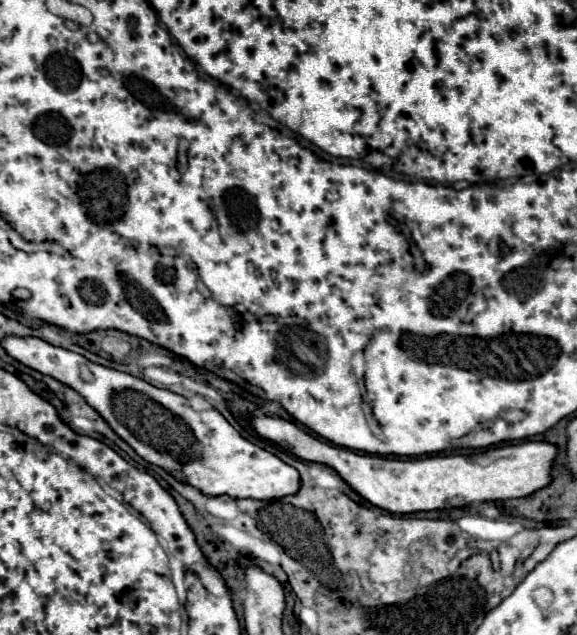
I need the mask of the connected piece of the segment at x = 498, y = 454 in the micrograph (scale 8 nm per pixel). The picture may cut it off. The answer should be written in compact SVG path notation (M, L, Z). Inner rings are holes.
M256 413L254 429L260 437L280 445L302 461L324 463L338 471L338 475L366 501L390 513L416 513L432 509L466 507L478 501L500 501L514 497L528 497L552 483L552 465L558 447L548 441L524 441L518 445L494 447L474 455L432 455L420 459L390 459L356 453L328 441L322 441L292 421Z

